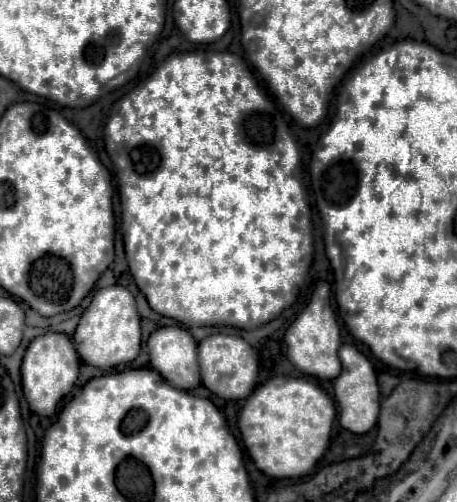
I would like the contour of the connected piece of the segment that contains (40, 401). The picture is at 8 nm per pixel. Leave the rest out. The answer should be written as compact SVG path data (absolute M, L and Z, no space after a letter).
M45 333L29 343L21 365L21 379L23 379L23 393L31 411L35 411L41 417L51 417L57 411L59 401L73 389L77 377L79 377L79 357L67 335Z

